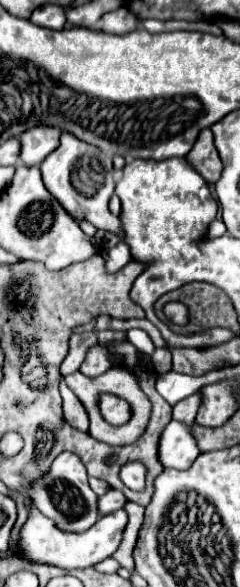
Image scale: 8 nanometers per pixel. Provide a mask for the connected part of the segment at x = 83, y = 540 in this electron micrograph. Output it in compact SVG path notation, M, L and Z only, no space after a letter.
M28 499L24 501L24 505L28 509L28 519L26 519L26 523L20 529L22 535L18 537L18 543L16 543L16 555L26 559L26 561L30 561L30 563L52 565L52 567L60 567L60 569L66 569L66 571L72 571L72 569L78 569L78 567L92 567L94 563L110 557L116 551L116 547L120 545L122 531L124 531L126 521L128 521L126 511L118 509L114 513L106 515L106 517L100 517L84 535L74 535L74 533L60 531Z

